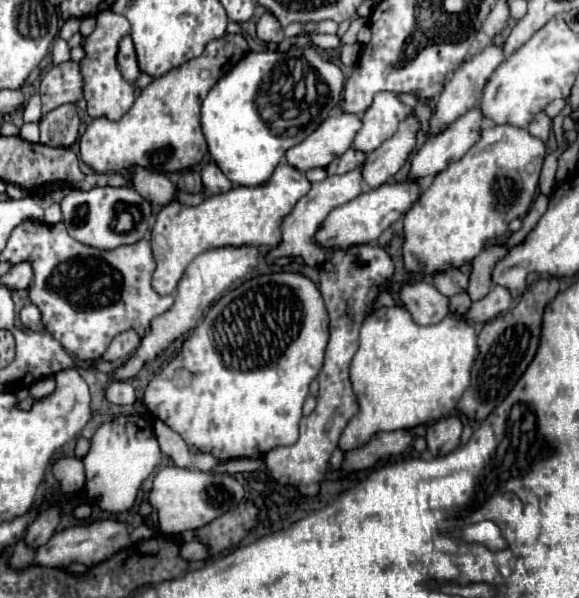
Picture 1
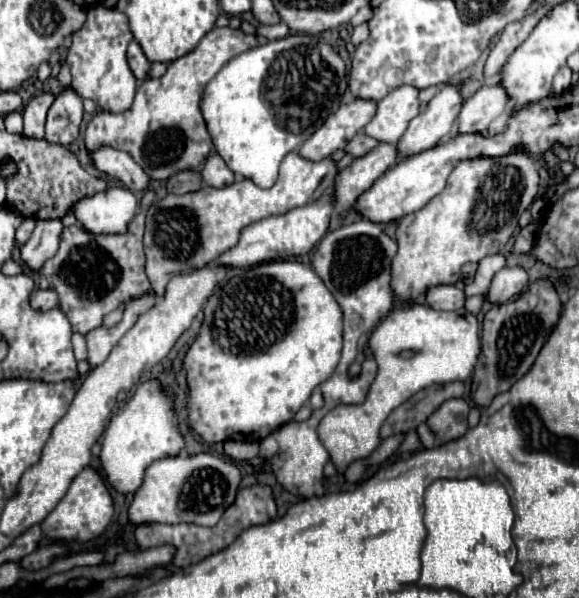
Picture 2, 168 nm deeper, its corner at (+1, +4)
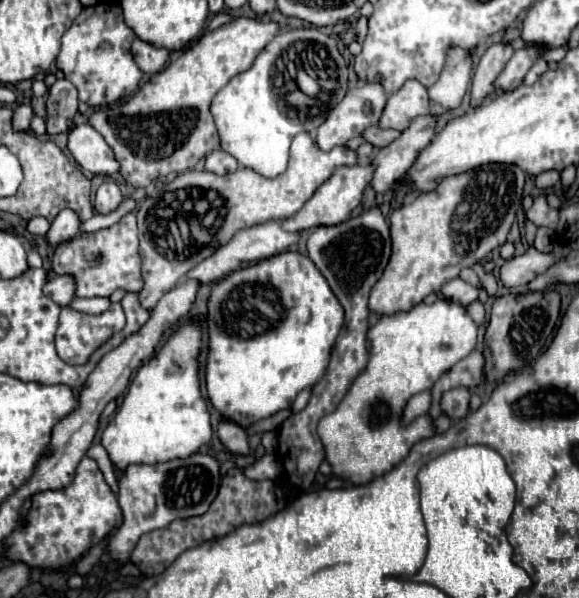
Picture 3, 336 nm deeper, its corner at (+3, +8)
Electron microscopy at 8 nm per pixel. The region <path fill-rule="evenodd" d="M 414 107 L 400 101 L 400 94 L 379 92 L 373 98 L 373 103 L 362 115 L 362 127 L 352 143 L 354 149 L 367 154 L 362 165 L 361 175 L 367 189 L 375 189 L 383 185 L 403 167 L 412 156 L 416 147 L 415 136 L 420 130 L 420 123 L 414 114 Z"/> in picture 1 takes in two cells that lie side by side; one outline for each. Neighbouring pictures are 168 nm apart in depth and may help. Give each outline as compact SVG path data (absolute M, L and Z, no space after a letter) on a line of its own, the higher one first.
M379 92L373 103L362 115L362 127L352 143L354 149L372 153L381 143L397 132L397 126L405 118L414 116L414 107L400 101L400 94Z
M415 115L405 118L392 137L367 154L361 169L367 189L375 189L392 180L405 165L416 147L415 136L420 130L419 124Z

